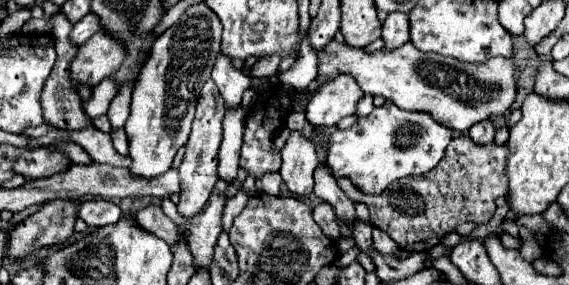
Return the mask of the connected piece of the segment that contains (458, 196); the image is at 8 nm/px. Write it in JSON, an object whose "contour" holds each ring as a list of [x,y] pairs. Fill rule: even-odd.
{"contour":[[[459,134],[459,136],[455,136],[451,140],[451,144],[449,144],[445,156],[441,158],[441,164],[437,164],[437,168],[429,170],[423,176],[409,176],[405,180],[397,180],[381,196],[363,194],[347,178],[339,178],[337,184],[339,184],[339,188],[343,188],[343,192],[353,202],[363,202],[369,208],[373,224],[379,230],[387,232],[399,244],[401,250],[407,250],[407,252],[429,252],[435,244],[441,242],[441,238],[445,234],[453,232],[457,224],[463,224],[463,222],[487,224],[493,218],[493,214],[495,214],[495,198],[507,194],[505,160],[507,160],[505,144],[503,146],[497,146],[497,144],[479,146],[473,140],[469,140],[467,134]]]}

